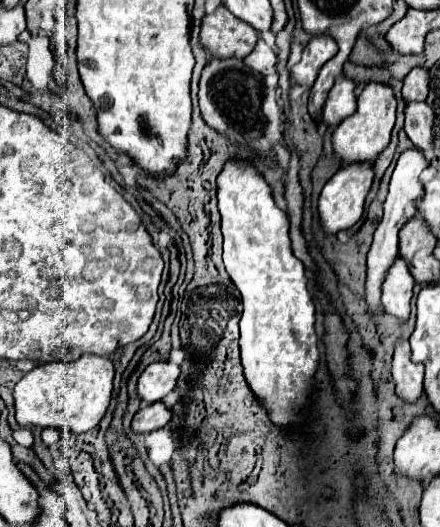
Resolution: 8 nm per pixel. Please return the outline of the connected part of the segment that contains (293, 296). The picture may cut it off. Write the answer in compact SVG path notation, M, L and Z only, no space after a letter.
M230 158L216 182L224 234L224 266L244 302L240 318L244 374L270 418L274 418L274 424L288 426L298 420L298 408L308 402L320 356L314 330L314 302L308 292L304 264L292 254L288 216L278 208L268 182L250 160Z

